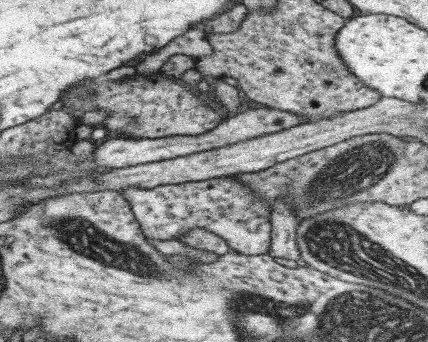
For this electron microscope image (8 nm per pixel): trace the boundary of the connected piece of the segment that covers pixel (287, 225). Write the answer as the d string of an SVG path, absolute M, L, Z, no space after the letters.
M279 198L268 214L271 224L269 234L270 246L268 252L270 257L298 260L299 252L295 243L295 229L297 222L294 220L293 210L289 209L289 202L285 198Z

